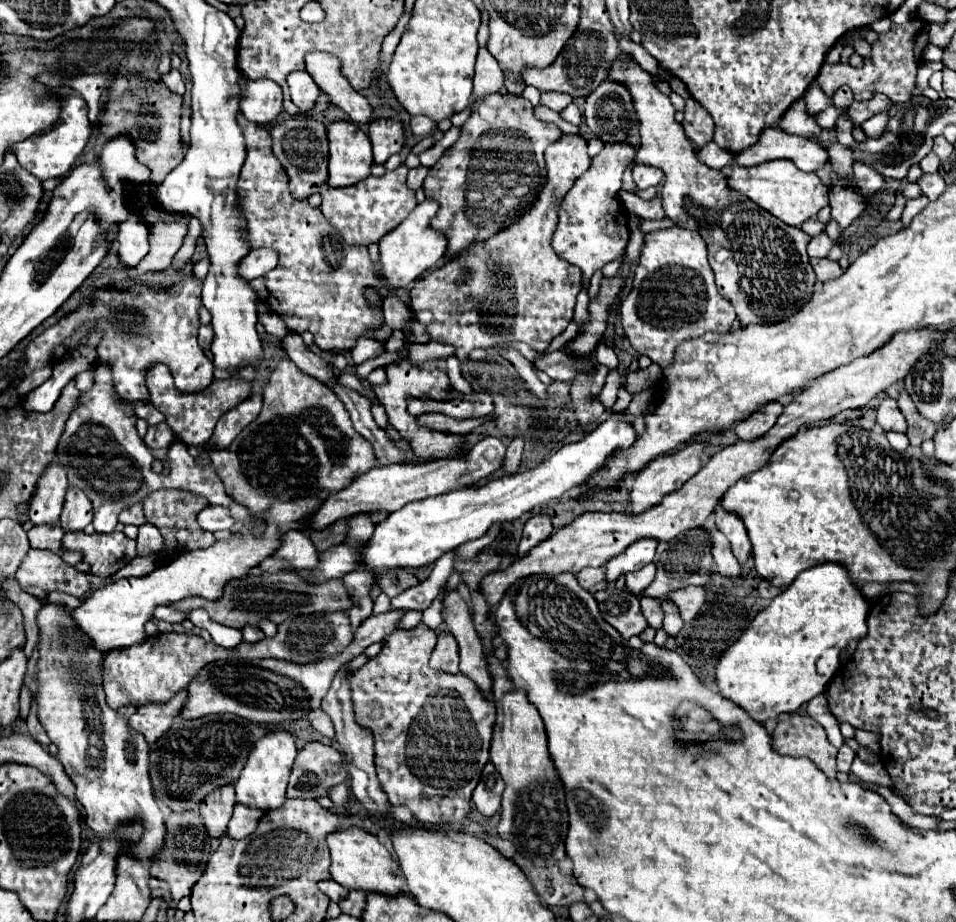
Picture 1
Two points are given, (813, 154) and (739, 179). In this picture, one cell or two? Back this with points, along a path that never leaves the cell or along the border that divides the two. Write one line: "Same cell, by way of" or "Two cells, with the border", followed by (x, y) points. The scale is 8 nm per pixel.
Two cells, with the border (734, 163), (741, 167), (752, 167), (767, 161), (786, 159), (792, 161), (795, 167), (801, 171), (815, 172)

